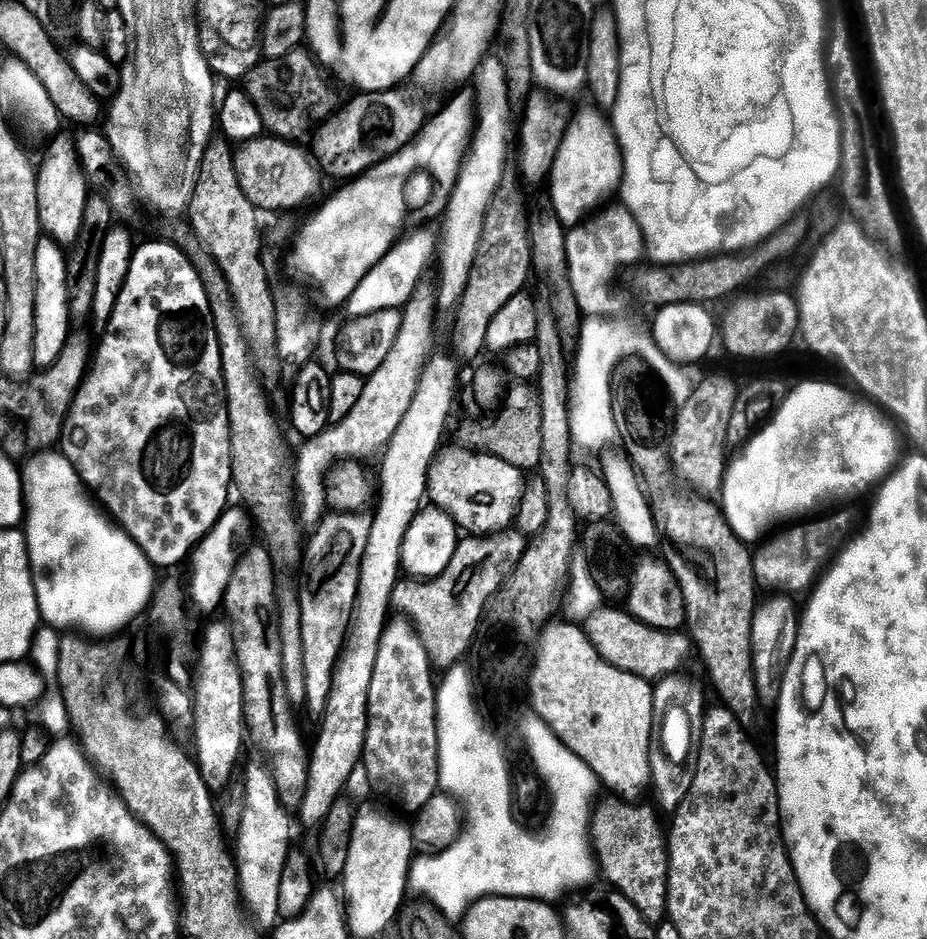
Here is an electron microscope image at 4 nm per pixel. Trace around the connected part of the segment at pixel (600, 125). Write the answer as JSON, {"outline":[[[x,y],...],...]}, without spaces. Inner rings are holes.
{"outline":[[[590,108],[573,119],[564,133],[563,144],[548,179],[552,211],[566,228],[575,227],[599,209],[608,196],[619,191],[623,177],[624,159],[611,123],[603,113]]]}

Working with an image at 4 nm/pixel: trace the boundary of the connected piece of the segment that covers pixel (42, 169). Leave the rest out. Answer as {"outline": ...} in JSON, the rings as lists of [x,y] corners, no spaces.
{"outline":[[[60,134],[51,141],[44,161],[38,164],[38,210],[43,235],[61,246],[75,245],[83,230],[83,216],[90,197],[88,179],[80,169],[73,139]]]}

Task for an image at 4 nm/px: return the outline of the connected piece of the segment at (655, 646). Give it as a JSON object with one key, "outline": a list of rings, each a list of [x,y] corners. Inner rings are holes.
{"outline":[[[608,606],[601,607],[586,624],[592,638],[592,644],[601,656],[612,661],[613,666],[623,672],[634,674],[649,682],[671,677],[694,652],[694,645],[683,631],[661,632],[659,628],[646,626],[640,620],[629,616],[627,611],[615,612]]]}

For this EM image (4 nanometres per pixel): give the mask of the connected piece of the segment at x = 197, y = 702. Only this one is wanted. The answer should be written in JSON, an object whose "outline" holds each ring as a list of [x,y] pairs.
{"outline":[[[216,620],[204,632],[200,665],[194,668],[192,719],[196,732],[195,757],[210,790],[219,790],[237,775],[236,763],[244,752],[244,681],[236,657],[236,634],[231,623]]]}

